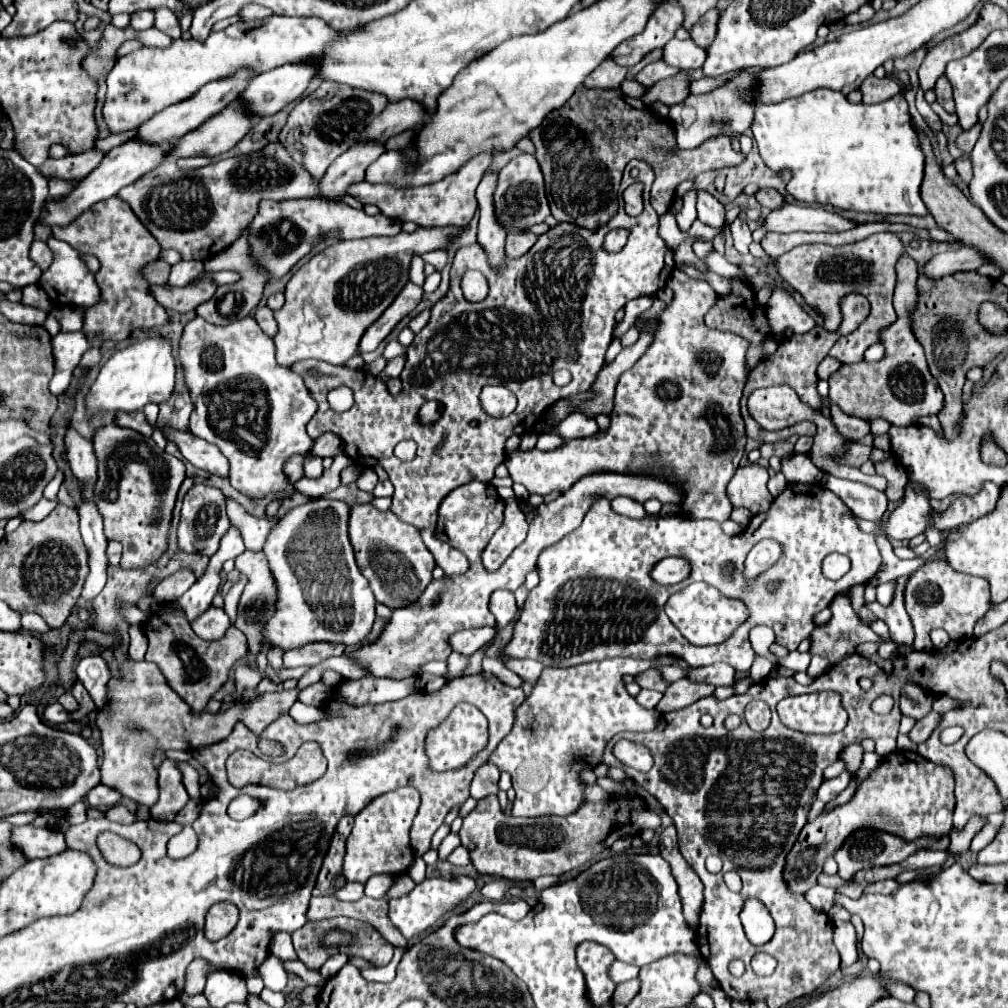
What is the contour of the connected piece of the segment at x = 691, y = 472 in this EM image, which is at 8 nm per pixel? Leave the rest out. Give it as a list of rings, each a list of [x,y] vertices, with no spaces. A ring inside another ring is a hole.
[[[678,273],[670,275],[668,287],[674,291],[674,297],[660,313],[660,327],[654,335],[654,343],[632,369],[620,375],[620,381],[616,385],[614,409],[610,413],[610,429],[584,439],[564,439],[564,443],[554,451],[516,449],[514,453],[506,455],[504,461],[514,483],[522,483],[530,493],[548,495],[554,491],[568,491],[578,479],[592,473],[644,475],[664,479],[670,485],[678,487],[682,491],[682,509],[688,517],[714,519],[720,523],[730,517],[732,505],[726,497],[726,483],[736,471],[746,445],[744,421],[740,417],[740,397],[744,381],[748,377],[748,369],[744,365],[748,341],[740,339],[736,333],[712,331],[704,325],[702,317],[716,299],[716,291],[708,283],[694,281],[688,275]]]

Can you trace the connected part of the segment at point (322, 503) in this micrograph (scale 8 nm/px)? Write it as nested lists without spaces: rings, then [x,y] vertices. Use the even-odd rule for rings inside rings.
[[[318,499],[290,509],[282,519],[278,519],[264,545],[264,555],[268,557],[270,573],[276,583],[276,603],[274,615],[264,625],[264,637],[270,645],[282,647],[284,651],[296,649],[316,641],[342,643],[354,647],[366,641],[376,619],[374,605],[376,599],[370,591],[368,579],[360,573],[354,557],[354,549],[348,537],[348,517],[350,505],[344,501]],[[308,523],[334,523],[334,543],[340,555],[346,555],[346,565],[290,565],[286,561],[286,547],[294,539],[296,531]]]

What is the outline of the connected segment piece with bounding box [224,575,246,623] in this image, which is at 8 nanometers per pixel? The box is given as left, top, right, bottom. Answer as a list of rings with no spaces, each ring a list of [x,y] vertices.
[[[242,575],[240,581],[238,581],[238,583],[230,589],[230,593],[224,597],[224,611],[226,611],[226,615],[230,617],[232,623],[236,621],[236,607],[238,607],[238,599],[240,599],[240,593],[242,593],[244,585],[246,585],[246,577]]]

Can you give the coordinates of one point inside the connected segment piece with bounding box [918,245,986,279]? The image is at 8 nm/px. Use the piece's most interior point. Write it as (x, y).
(964, 259)

